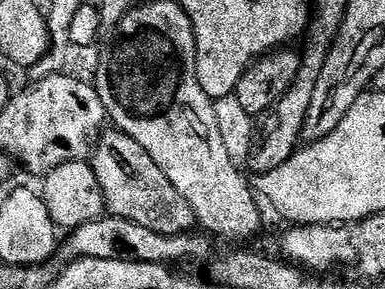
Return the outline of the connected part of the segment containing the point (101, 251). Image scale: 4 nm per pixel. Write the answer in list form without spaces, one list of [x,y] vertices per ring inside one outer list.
[[[109,213],[103,214],[101,219],[88,221],[88,225],[80,225],[69,232],[70,235],[60,247],[63,260],[73,261],[75,259],[95,259],[96,261],[148,261],[149,263],[165,263],[167,265],[178,265],[174,263],[198,263],[201,259],[209,260],[211,236],[206,233],[187,233],[184,235],[161,235],[152,233],[152,229],[144,229],[144,225],[136,225],[136,221],[124,221],[124,217],[116,217]]]

